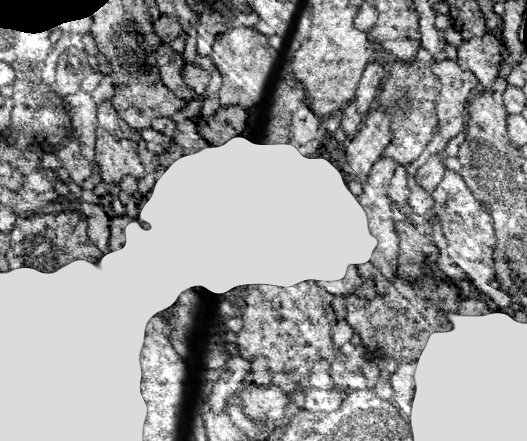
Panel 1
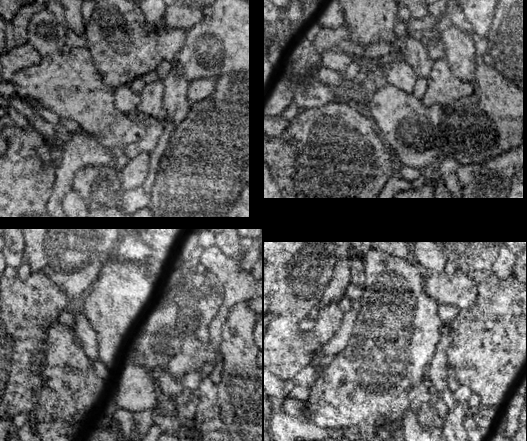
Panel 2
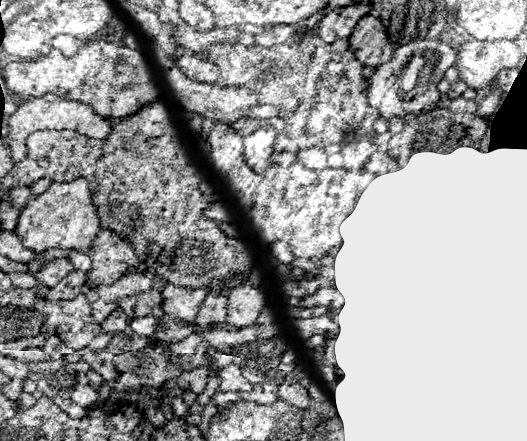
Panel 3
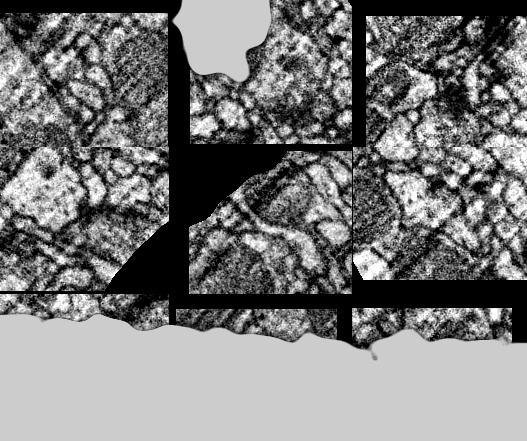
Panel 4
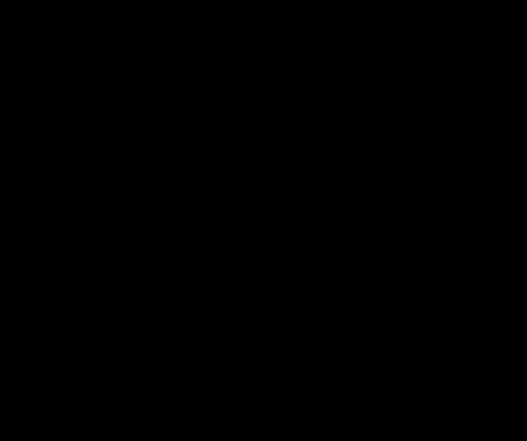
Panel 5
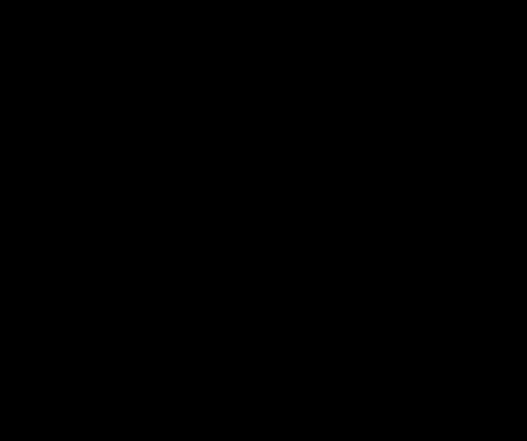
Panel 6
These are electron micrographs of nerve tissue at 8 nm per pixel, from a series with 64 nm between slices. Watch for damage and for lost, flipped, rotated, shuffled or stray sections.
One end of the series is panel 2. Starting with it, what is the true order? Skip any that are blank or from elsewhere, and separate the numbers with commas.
2, 4, 1, 3

